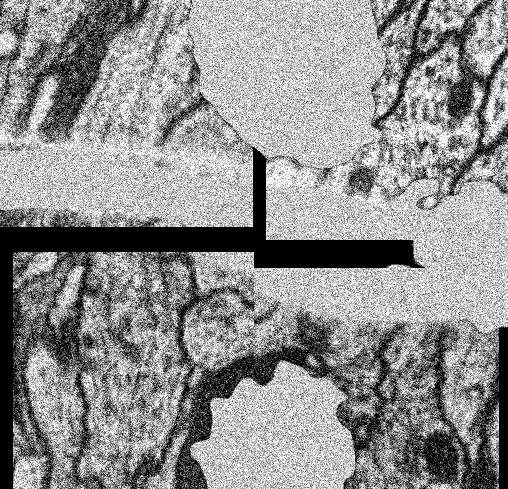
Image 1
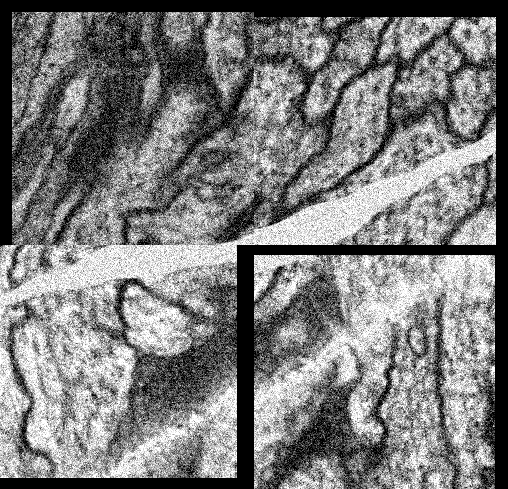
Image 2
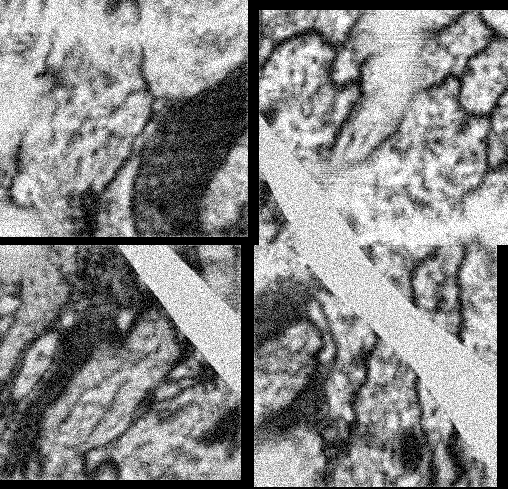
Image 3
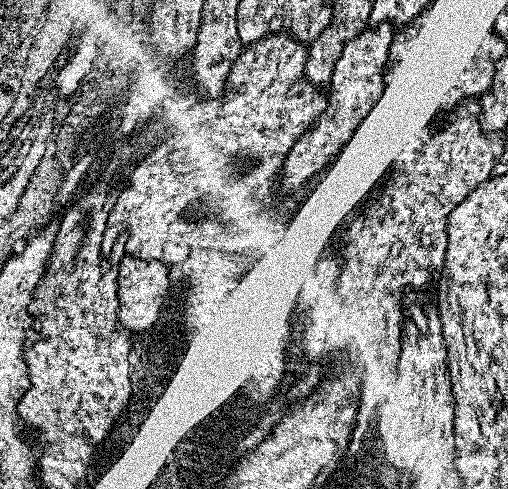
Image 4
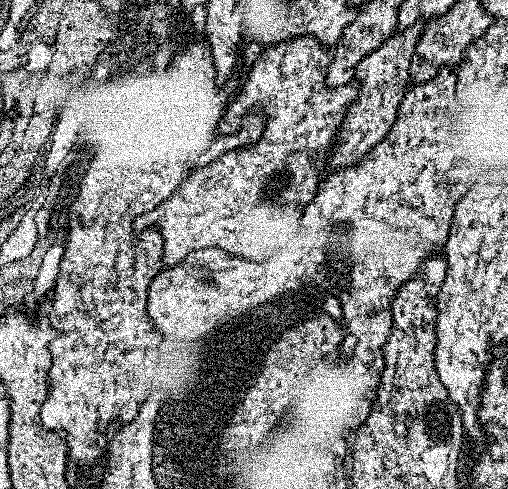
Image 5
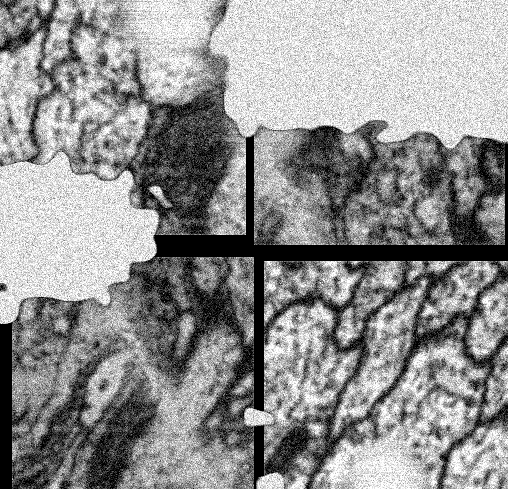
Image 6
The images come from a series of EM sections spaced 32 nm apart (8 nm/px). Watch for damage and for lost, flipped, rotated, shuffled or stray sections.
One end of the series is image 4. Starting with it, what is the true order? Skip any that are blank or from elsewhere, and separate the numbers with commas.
4, 2, 6, 3, 5, 1

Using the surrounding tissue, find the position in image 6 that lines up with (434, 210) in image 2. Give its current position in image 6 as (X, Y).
(435, 429)

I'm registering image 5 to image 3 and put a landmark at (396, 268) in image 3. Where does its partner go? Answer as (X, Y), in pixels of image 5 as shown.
(377, 295)

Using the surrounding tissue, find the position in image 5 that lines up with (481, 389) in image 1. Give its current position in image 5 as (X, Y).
(475, 353)

